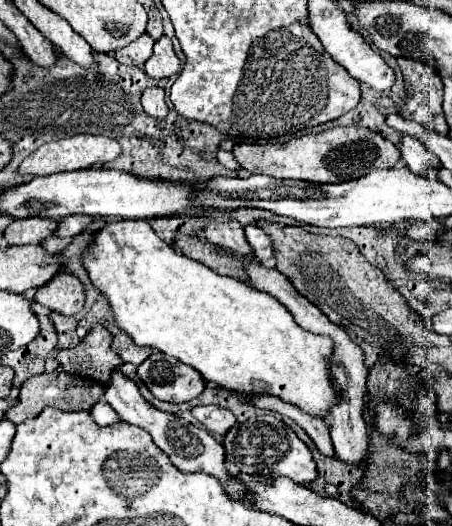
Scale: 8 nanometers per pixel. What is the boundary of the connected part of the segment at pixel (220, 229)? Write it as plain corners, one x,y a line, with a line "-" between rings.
230,221
230,223
222,223
222,225
216,225
216,223
210,223
204,231
204,237
218,245
218,247
226,247
230,249
234,255
242,255
242,257
248,257
248,259
254,259
254,251
250,247
250,243
246,241
246,233
244,233
244,227
236,221

